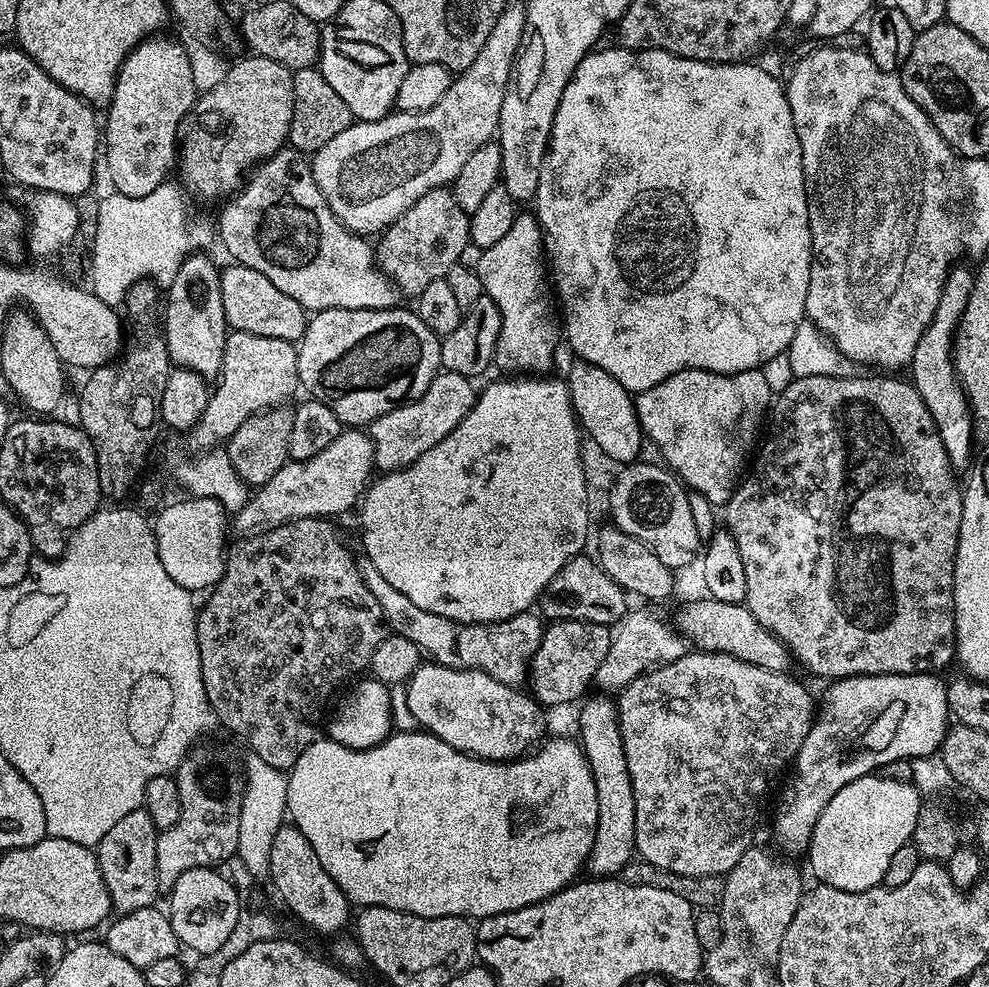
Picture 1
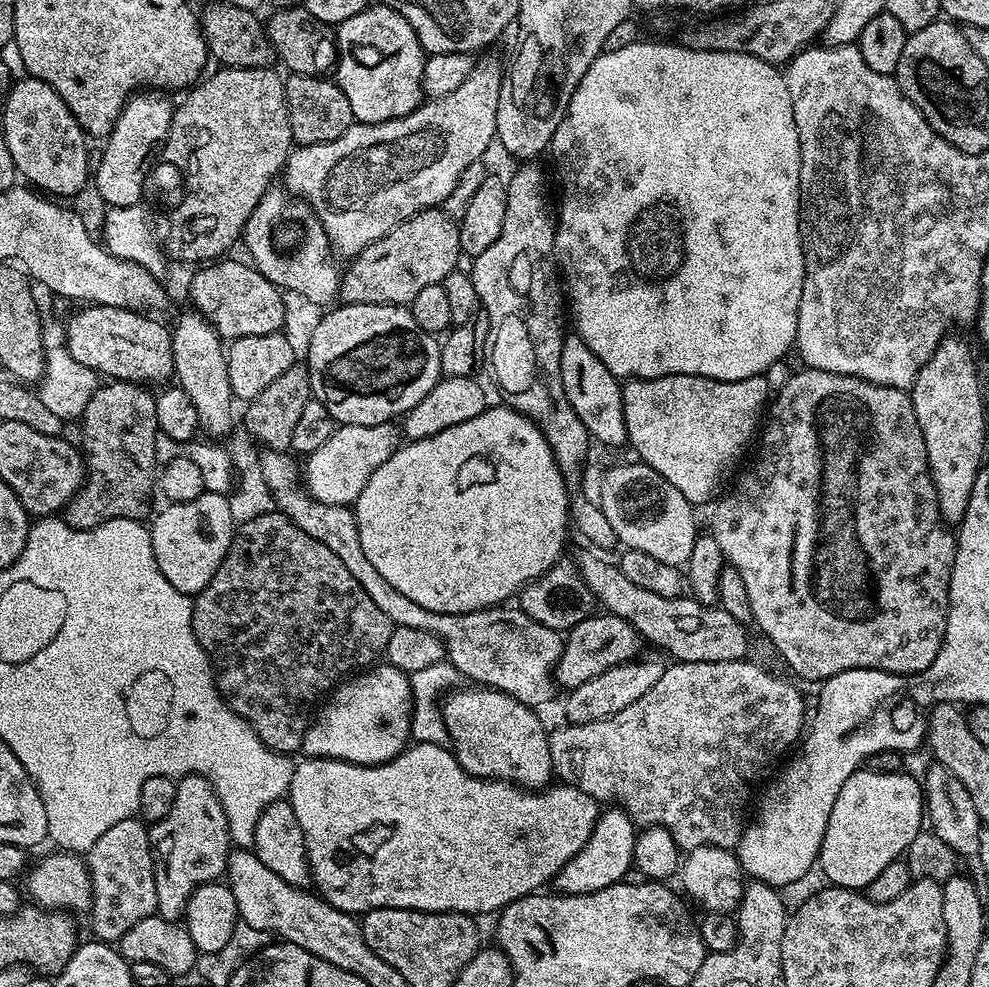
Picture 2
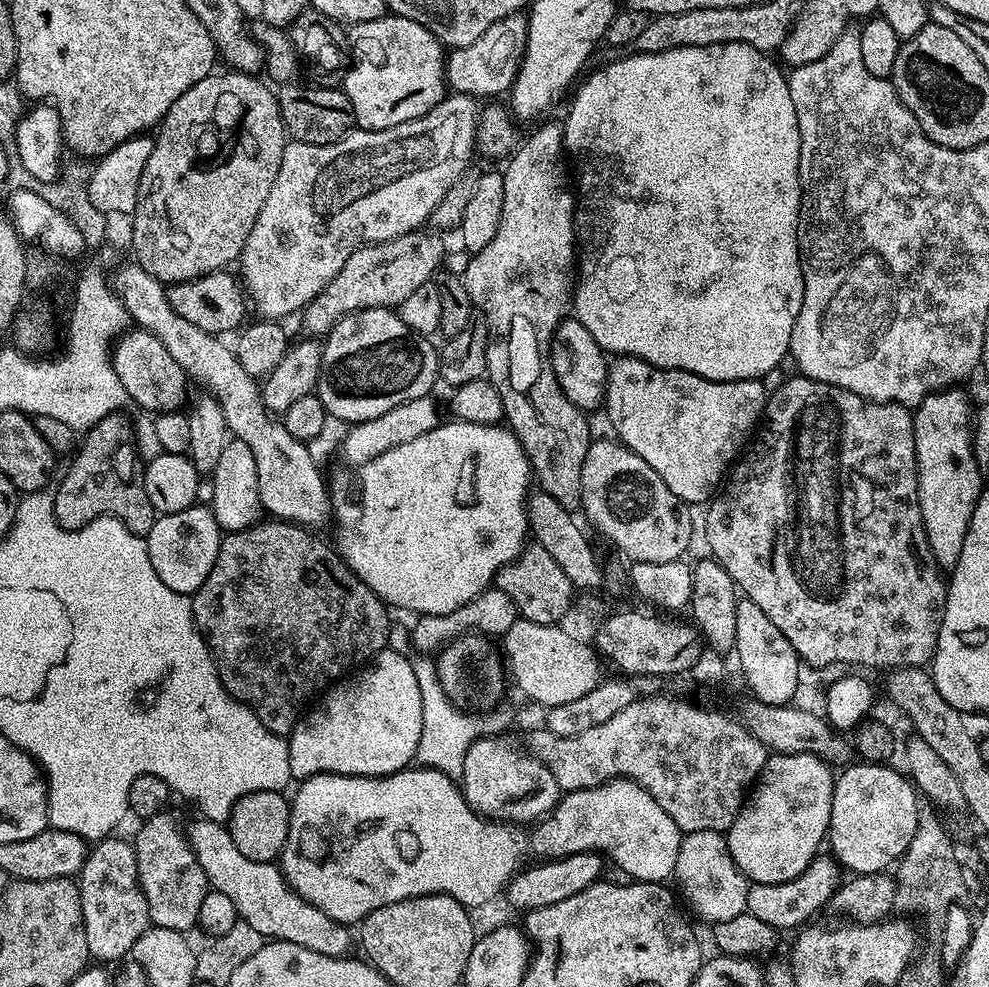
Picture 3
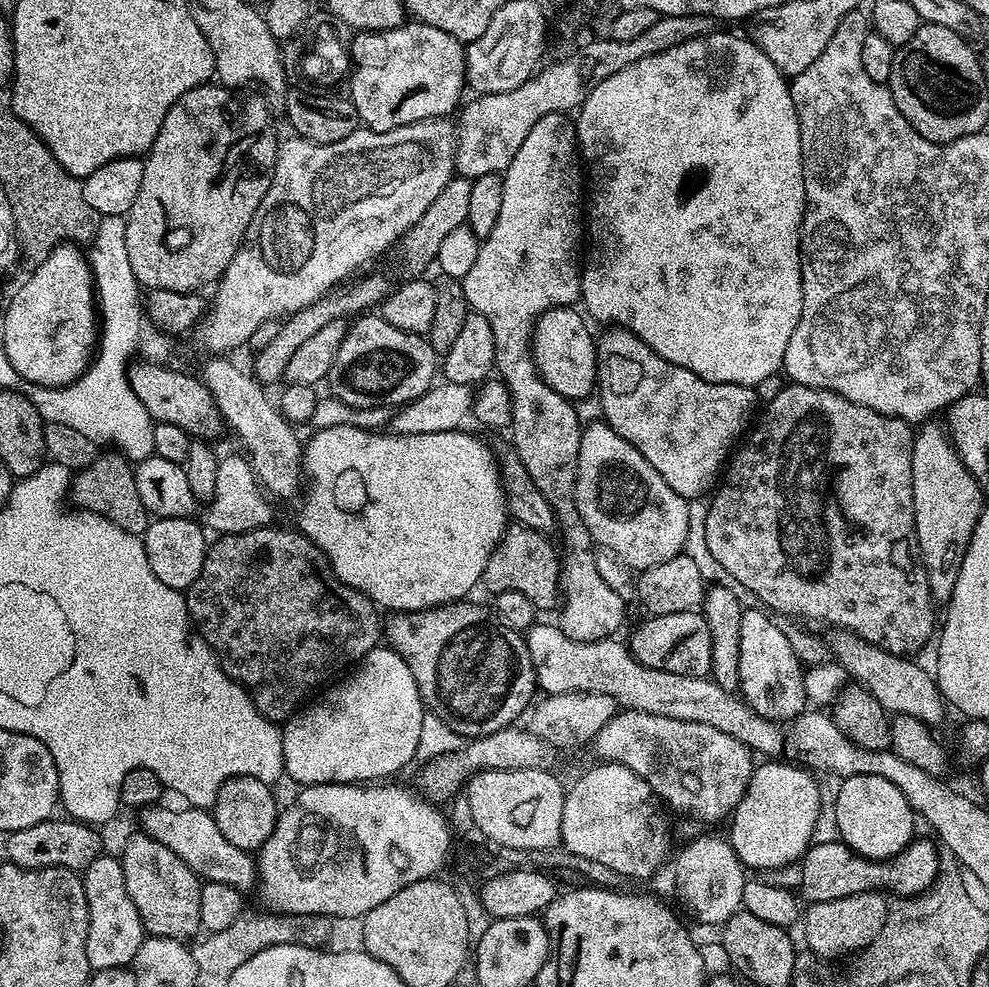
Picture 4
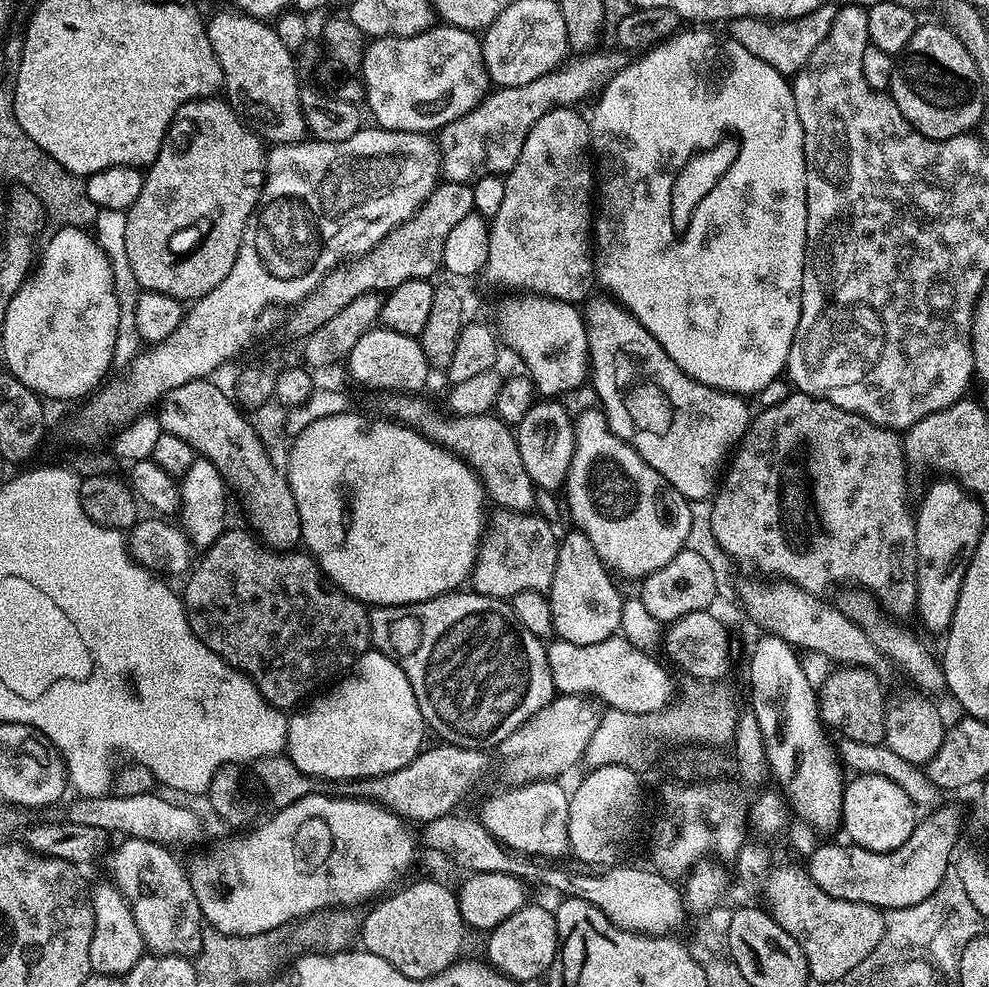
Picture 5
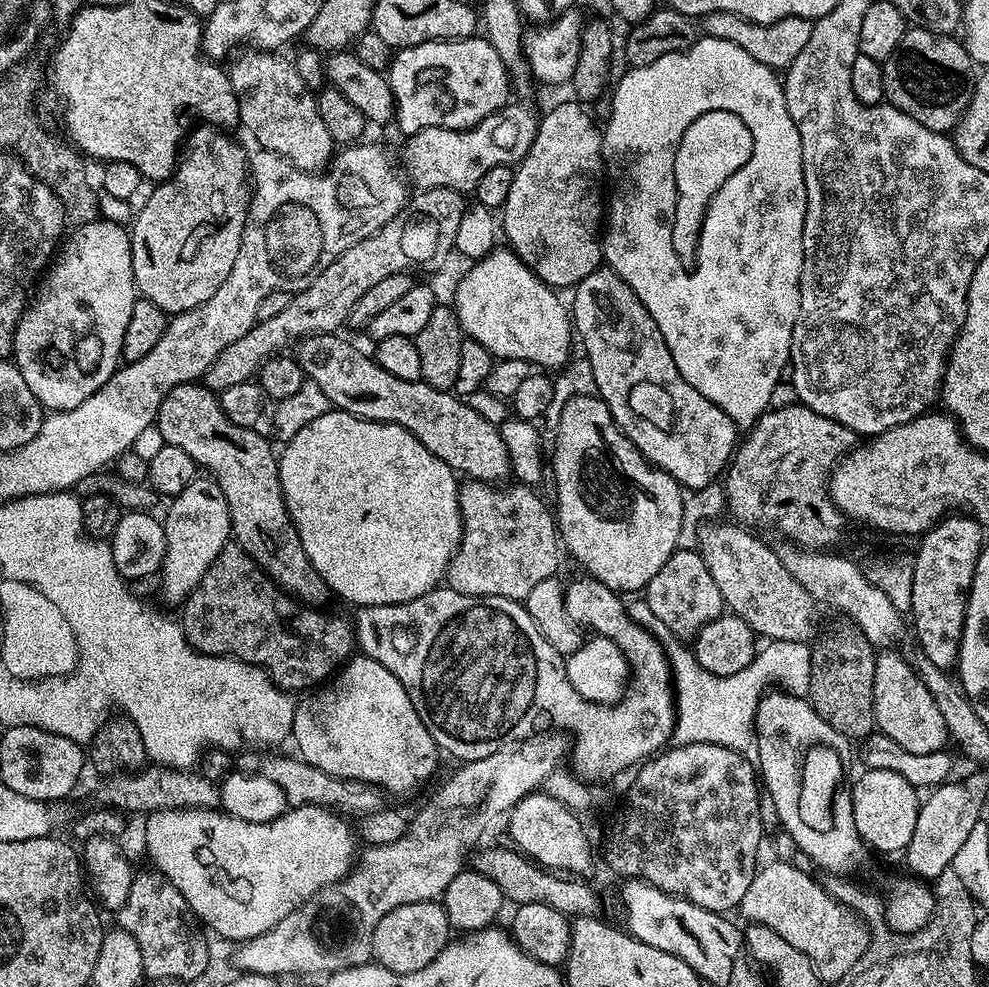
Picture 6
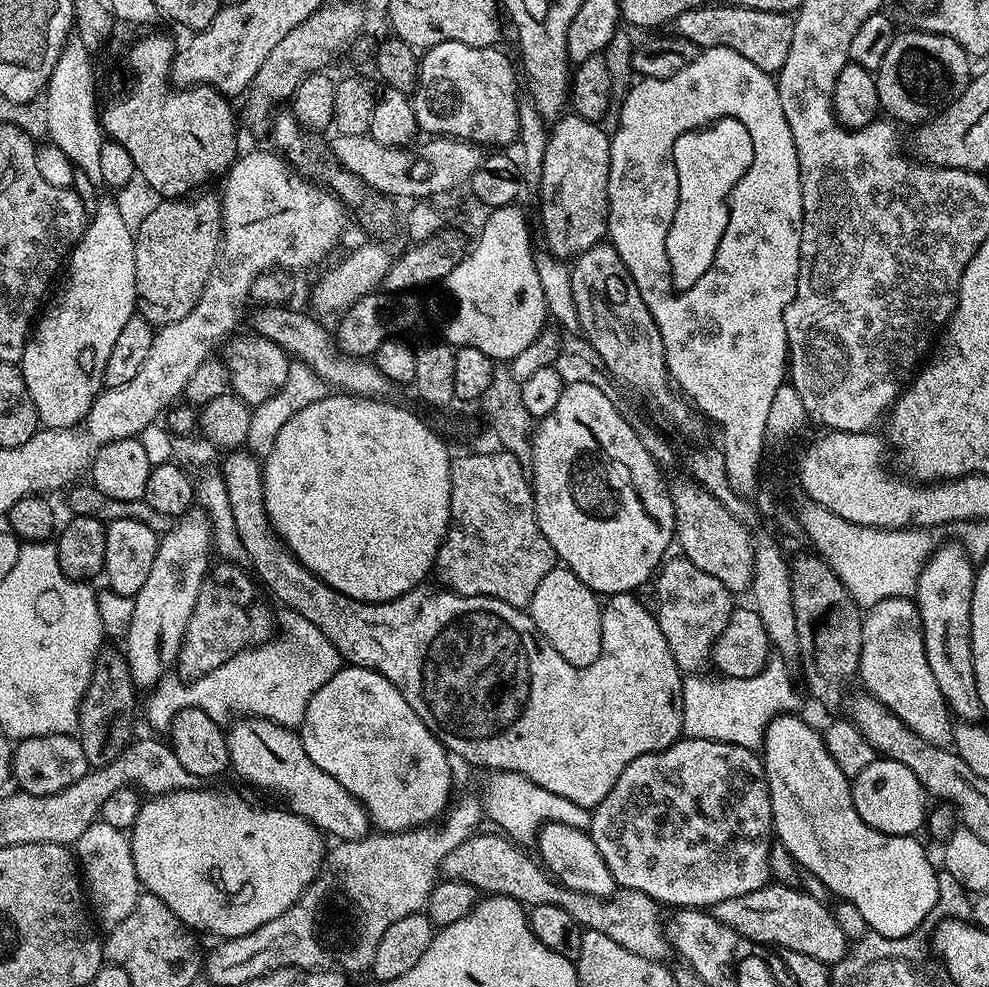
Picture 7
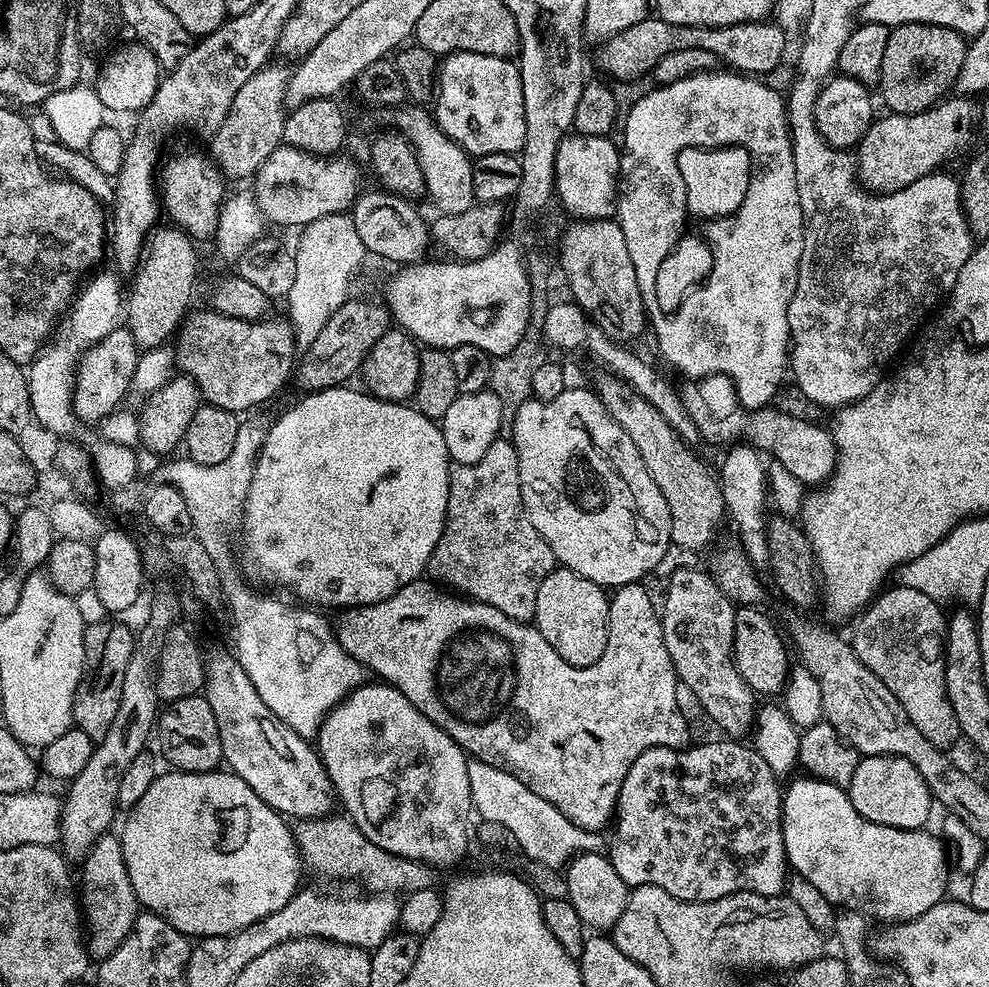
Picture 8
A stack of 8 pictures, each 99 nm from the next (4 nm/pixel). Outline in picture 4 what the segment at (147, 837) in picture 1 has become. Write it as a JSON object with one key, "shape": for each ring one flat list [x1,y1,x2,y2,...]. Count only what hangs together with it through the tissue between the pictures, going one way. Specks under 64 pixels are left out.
{"shape":[[100,855,82,873,86,890,86,906,90,914,90,926,86,930,86,958,94,970,107,970,109,966,129,967,138,954,145,938,144,923,138,914,138,906,126,890,126,874,117,857]]}

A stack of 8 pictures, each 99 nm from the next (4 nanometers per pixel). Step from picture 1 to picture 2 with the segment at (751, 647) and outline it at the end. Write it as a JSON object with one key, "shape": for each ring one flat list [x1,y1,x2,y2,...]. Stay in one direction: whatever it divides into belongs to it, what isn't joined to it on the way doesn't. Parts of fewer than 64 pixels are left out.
{"shape":[[584,552,576,560,576,568,582,574,586,586,594,594,597,605,607,615,617,616,626,622,645,641,648,640,661,653,669,652,676,662,734,662,745,659,748,653,748,628,734,614,726,614,719,606,702,605,691,595,662,598,630,582,622,574,619,563,599,560,592,552]]}

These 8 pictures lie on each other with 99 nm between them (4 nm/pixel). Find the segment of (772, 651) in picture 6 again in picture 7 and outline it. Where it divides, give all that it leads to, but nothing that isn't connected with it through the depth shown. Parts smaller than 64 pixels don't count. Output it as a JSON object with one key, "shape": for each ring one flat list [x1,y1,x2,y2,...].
{"shape":[[778,658,769,659,766,667,752,678,714,676,710,679,701,673,687,675,683,684,683,735,687,739,725,741,759,751,764,745,770,721,776,716,797,711,800,702,790,672,784,664,786,662]]}

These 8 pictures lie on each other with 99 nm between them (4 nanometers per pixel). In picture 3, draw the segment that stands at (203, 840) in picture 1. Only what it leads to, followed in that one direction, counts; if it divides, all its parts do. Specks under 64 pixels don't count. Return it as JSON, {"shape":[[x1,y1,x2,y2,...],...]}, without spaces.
{"shape":[[165,810,143,821,134,835,138,882,146,898,149,921,157,928,187,933,188,928,195,929,200,923,202,898,206,898,210,885,188,845,187,835,170,813]]}

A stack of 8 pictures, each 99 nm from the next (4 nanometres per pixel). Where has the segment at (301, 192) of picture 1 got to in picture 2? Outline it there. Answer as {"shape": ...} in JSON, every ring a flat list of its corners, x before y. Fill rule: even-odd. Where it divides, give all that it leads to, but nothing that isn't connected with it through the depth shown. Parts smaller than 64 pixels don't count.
{"shape":[[271,188,244,224,242,242,256,267,276,287,328,306,340,295,341,269,332,261,334,249,316,214,307,203,284,188],[329,303,329,304,328,304],[328,304,328,305,327,305]]}

